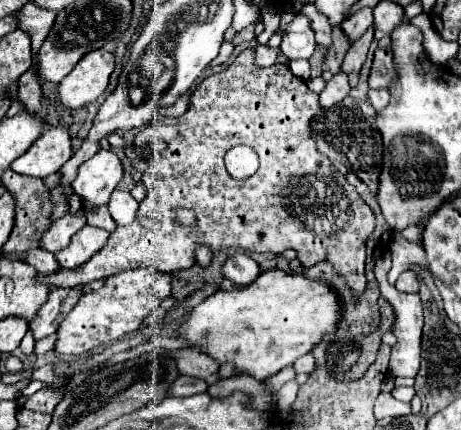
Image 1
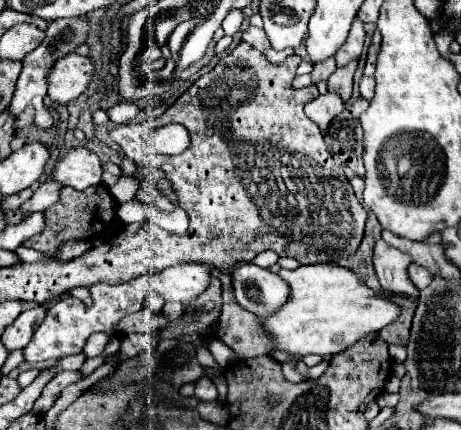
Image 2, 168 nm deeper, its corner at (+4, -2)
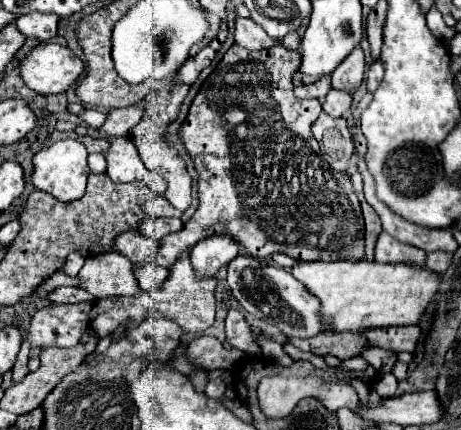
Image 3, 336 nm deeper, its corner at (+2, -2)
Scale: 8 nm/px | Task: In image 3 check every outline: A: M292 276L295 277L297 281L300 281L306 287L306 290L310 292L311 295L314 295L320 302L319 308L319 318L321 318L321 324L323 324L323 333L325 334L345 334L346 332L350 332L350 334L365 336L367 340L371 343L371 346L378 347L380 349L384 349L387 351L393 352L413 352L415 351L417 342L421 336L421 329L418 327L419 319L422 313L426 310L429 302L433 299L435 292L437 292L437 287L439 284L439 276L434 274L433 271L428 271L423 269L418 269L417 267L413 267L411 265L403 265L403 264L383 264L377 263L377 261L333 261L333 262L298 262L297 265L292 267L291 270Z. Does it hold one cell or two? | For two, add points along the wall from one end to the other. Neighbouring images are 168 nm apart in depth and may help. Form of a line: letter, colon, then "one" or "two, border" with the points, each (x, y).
A: two, border (416, 325), (368, 328), (365, 331), (365, 335)

